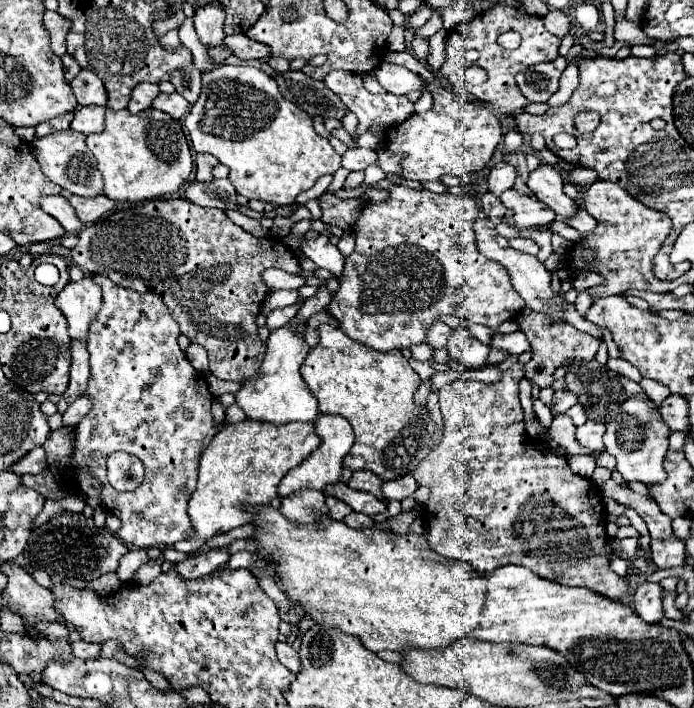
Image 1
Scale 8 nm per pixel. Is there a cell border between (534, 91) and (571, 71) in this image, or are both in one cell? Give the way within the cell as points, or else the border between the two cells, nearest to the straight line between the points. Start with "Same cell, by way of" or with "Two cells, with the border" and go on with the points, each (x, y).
Two cells, with the border (546, 103), (558, 91), (559, 80), (562, 73), (566, 70), (567, 64)

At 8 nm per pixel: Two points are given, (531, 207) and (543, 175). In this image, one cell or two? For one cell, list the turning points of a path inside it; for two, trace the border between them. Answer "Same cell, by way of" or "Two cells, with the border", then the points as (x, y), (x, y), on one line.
Two cells, with the border (531, 193), (543, 204), (553, 209), (557, 216)

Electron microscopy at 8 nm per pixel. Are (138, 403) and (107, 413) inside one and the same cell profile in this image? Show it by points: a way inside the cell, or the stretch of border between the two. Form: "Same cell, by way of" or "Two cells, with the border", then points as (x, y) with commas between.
Same cell, by way of (125, 416)

